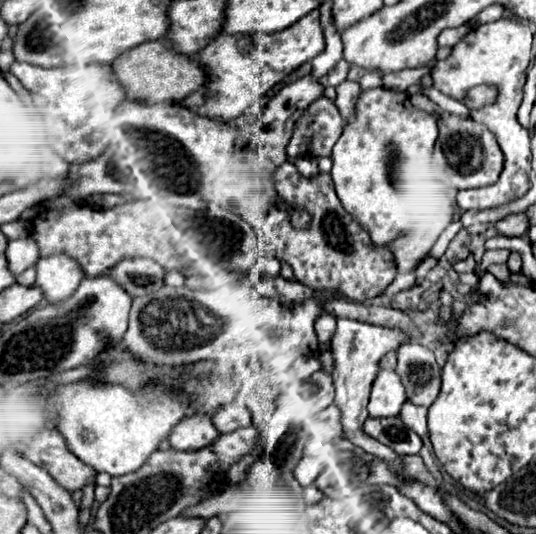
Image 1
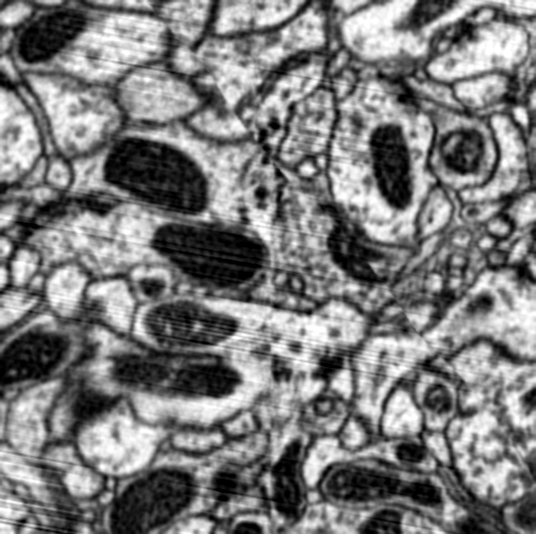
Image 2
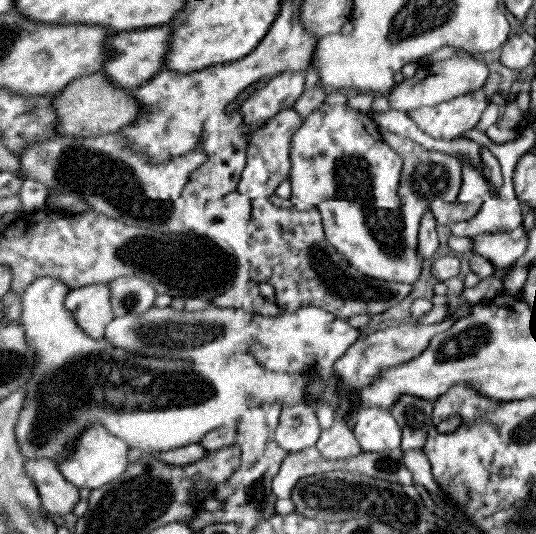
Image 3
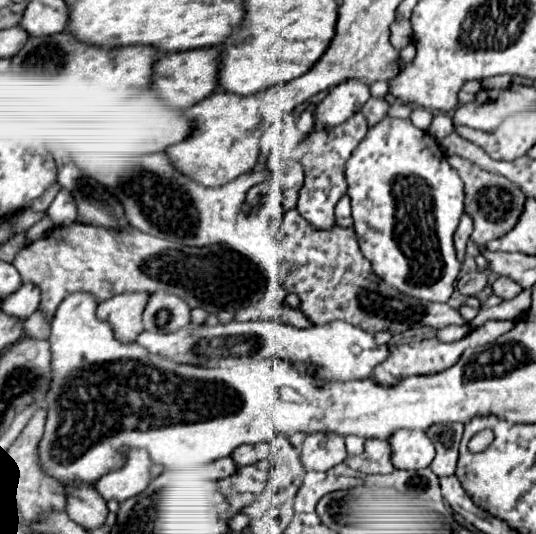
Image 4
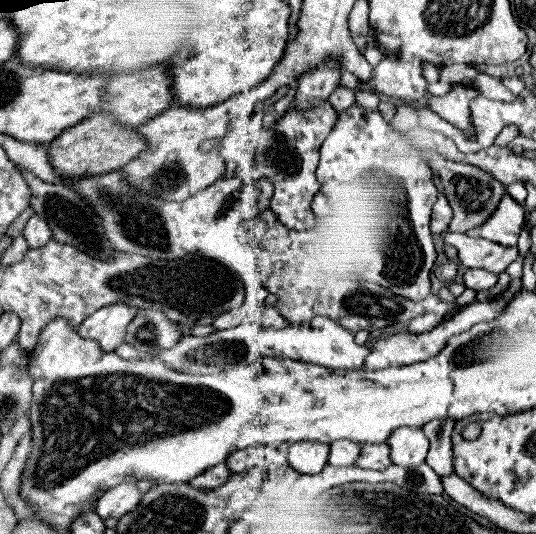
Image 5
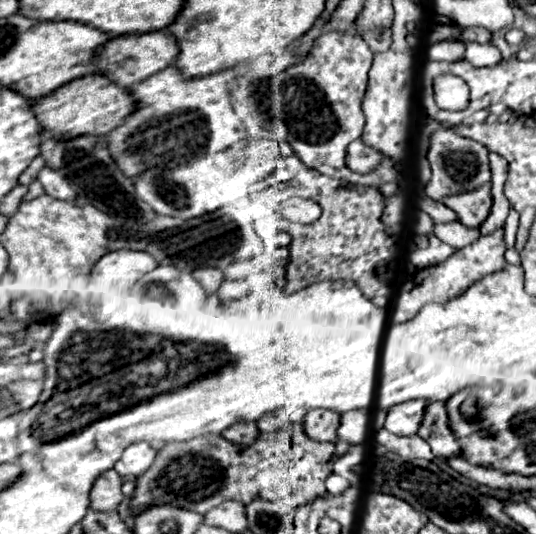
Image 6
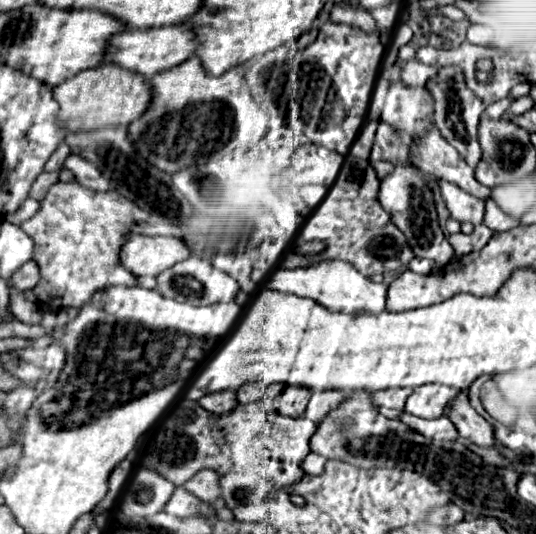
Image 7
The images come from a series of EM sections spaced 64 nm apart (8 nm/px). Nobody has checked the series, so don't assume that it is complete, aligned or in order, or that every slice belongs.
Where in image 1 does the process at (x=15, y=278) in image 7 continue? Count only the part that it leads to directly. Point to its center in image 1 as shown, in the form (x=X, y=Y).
(x=22, y=253)

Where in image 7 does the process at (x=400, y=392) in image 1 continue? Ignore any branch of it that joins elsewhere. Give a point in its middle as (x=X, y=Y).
(x=433, y=402)

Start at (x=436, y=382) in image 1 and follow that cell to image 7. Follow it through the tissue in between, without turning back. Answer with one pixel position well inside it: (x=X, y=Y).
(x=468, y=423)

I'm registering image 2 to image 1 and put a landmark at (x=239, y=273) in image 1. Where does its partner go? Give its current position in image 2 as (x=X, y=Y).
(x=253, y=291)

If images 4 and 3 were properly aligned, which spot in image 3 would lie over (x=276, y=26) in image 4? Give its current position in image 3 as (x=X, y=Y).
(x=213, y=8)

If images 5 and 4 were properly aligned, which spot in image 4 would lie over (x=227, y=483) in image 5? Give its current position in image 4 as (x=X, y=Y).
(x=233, y=475)

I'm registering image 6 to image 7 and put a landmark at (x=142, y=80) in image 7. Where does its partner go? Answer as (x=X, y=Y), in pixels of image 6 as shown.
(x=114, y=92)

